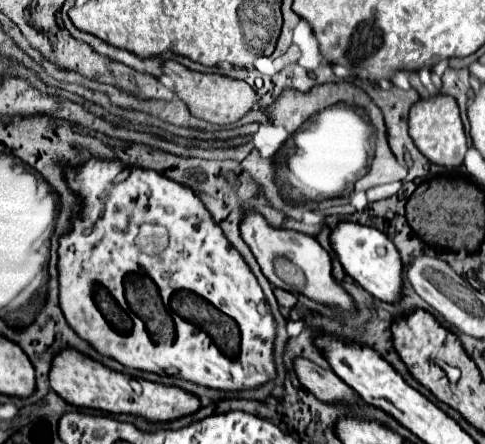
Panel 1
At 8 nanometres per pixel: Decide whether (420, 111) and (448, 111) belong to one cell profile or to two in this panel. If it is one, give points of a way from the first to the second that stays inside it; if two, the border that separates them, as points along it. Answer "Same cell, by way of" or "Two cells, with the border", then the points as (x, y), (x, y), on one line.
Same cell, by way of (435, 114)

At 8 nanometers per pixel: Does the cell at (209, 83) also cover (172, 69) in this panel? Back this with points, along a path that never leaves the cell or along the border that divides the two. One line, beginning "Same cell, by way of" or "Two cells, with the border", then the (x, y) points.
Same cell, by way of (191, 87), (180, 72)

